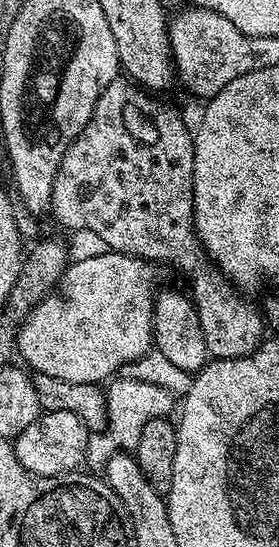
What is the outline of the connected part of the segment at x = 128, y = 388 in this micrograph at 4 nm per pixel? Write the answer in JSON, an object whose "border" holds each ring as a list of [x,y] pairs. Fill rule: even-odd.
{"border":[[[113,379],[106,390],[107,400],[107,429],[101,433],[93,433],[88,438],[87,461],[98,468],[117,450],[132,452],[138,446],[142,436],[142,429],[147,422],[167,417],[171,408],[174,408],[173,395],[158,385],[136,381],[134,379]],[[173,402],[173,404],[172,404]]]}

